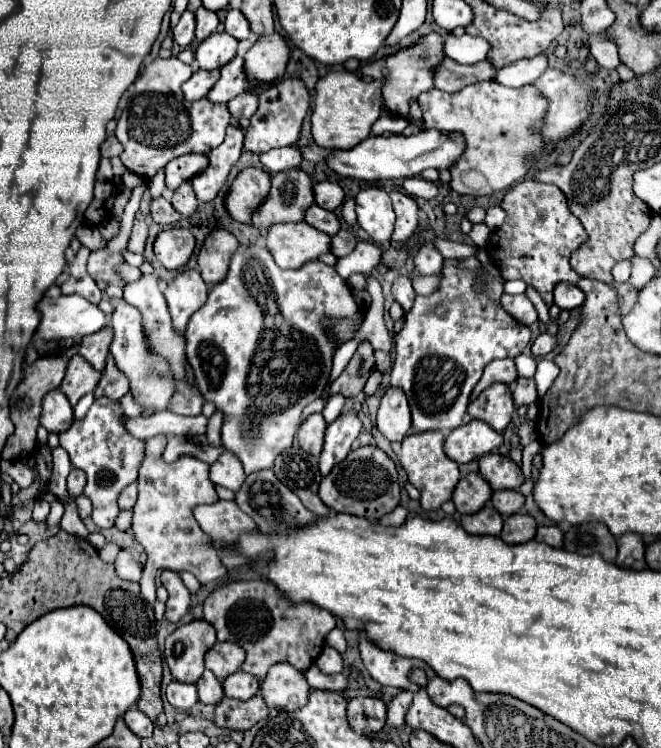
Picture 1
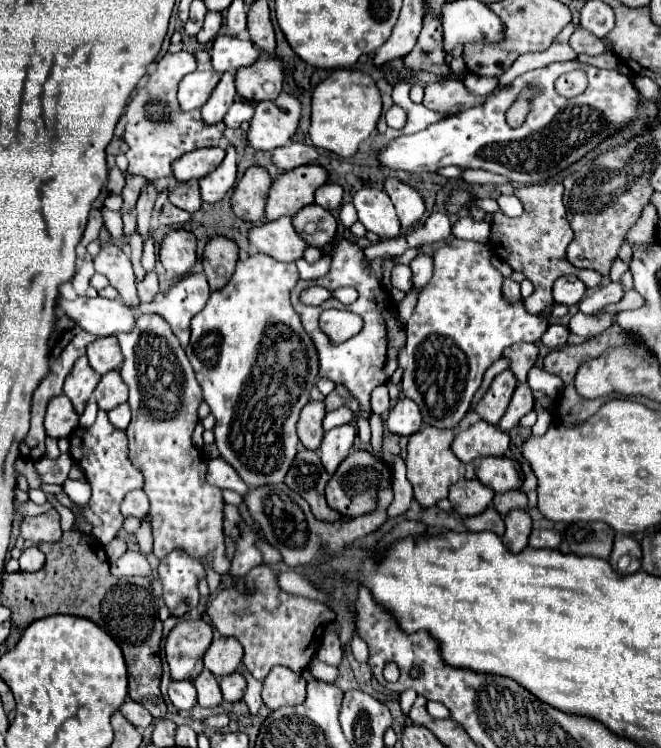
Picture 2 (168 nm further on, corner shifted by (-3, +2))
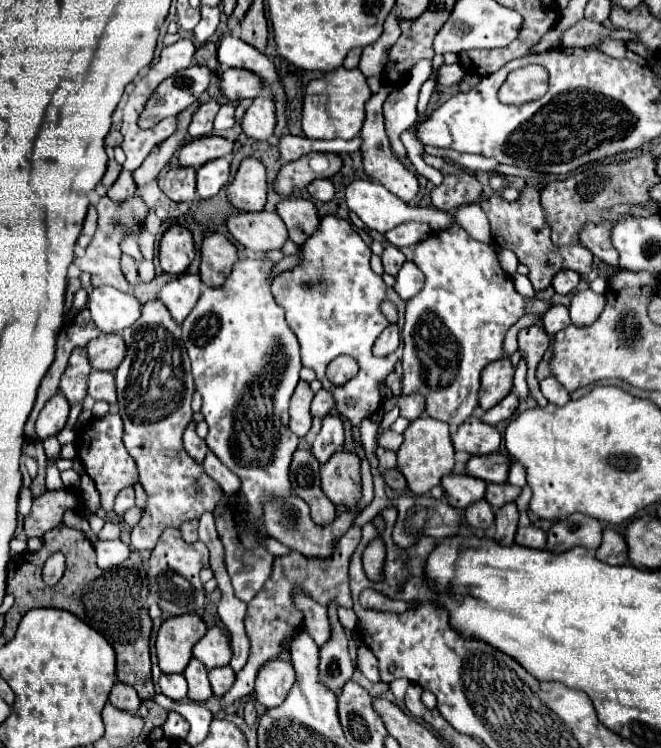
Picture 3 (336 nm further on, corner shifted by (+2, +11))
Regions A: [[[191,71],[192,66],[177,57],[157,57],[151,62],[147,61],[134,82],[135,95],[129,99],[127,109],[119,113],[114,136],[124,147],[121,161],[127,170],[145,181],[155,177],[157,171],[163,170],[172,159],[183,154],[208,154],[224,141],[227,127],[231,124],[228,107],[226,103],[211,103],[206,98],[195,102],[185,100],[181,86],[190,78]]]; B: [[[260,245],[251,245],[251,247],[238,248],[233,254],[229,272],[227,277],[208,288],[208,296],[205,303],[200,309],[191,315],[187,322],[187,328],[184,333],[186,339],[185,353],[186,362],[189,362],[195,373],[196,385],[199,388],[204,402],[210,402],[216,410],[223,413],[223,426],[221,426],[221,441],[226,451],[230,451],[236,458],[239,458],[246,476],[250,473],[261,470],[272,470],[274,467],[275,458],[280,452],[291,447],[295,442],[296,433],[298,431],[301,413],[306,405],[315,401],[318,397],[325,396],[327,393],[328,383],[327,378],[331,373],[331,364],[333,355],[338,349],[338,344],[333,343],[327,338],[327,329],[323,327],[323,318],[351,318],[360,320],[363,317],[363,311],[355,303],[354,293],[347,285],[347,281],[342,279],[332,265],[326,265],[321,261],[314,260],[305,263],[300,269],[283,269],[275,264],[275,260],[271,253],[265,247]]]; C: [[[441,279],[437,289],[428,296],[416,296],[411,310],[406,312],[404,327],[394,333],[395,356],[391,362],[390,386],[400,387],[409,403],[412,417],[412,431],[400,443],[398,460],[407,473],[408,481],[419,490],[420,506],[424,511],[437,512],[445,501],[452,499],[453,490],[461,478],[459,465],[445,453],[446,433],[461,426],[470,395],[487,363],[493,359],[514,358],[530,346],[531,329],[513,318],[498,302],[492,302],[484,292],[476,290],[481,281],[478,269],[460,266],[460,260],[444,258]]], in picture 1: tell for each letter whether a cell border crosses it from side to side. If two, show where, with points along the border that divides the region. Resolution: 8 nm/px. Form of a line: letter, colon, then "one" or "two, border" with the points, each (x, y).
A: one
B: one
C: two, border (412, 431), (437, 429), (445, 433)

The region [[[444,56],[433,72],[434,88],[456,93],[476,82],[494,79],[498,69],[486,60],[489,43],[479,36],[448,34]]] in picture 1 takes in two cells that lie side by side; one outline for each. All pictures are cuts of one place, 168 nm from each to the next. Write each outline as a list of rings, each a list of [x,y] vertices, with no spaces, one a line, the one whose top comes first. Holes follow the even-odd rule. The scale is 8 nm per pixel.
[[[448,34],[447,42],[444,44],[444,56],[453,59],[453,61],[465,64],[478,63],[486,60],[489,51],[489,43],[479,36],[468,34],[460,37]]]
[[[443,56],[433,72],[434,88],[446,93],[456,93],[467,85],[494,79],[497,71],[487,60],[462,65]]]

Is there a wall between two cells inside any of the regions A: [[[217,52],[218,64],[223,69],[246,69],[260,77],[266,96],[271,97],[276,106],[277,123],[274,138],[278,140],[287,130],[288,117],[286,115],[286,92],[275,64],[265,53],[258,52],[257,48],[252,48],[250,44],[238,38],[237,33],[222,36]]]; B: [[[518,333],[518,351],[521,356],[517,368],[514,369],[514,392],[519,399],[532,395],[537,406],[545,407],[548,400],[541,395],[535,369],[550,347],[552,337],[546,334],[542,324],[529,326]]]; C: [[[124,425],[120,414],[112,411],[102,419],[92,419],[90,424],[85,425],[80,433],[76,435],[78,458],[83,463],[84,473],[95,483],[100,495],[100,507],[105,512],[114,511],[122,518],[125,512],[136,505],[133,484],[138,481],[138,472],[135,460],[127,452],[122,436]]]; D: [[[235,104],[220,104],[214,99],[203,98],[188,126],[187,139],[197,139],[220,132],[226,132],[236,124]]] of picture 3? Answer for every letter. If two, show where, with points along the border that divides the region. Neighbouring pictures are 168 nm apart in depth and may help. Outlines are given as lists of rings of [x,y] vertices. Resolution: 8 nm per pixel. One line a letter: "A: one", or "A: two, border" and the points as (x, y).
A: one
B: two, border (521, 355), (526, 361), (526, 381), (530, 394)
C: two, border (131, 487), (128, 485), (115, 497), (113, 503), (114, 510)
D: two, border (220, 106), (213, 118), (213, 130), (215, 133)

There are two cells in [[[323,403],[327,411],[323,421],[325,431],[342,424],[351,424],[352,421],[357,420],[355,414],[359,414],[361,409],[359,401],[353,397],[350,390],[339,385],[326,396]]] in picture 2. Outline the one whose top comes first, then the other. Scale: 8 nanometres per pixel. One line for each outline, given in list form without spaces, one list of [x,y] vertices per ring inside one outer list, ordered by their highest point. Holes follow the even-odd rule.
[[[336,385],[334,391],[326,396],[323,403],[327,412],[345,406],[347,409],[351,409],[354,414],[359,414],[361,409],[359,401],[353,397],[350,390],[346,389],[345,386],[339,385]]]
[[[345,406],[327,412],[323,421],[323,428],[325,431],[332,429],[333,427],[339,427],[342,424],[351,424],[352,421],[357,420],[357,416],[347,409]]]

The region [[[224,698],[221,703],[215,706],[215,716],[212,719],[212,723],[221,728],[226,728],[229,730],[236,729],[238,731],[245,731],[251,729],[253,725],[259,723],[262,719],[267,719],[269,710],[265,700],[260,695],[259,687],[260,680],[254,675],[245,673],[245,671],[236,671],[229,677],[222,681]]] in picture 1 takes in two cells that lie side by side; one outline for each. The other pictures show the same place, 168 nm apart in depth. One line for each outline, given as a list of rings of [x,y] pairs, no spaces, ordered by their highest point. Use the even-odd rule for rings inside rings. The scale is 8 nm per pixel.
[[[240,670],[225,678],[222,681],[222,687],[224,696],[232,699],[247,700],[251,699],[259,691],[260,680],[254,675]]]
[[[258,691],[251,699],[239,700],[224,696],[221,703],[215,706],[212,723],[229,730],[245,731],[262,719],[267,719],[270,708]]]

